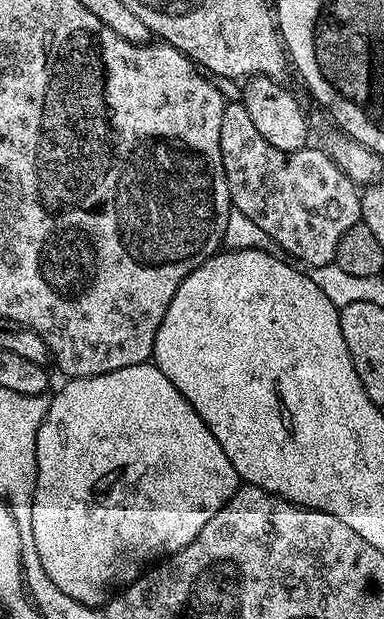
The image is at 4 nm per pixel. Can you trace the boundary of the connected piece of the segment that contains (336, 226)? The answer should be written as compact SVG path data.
M229 101L224 107L220 128L220 151L233 207L254 220L277 247L281 246L285 250L283 253L289 259L297 263L305 262L300 264L308 268L335 263L338 240L342 240L342 236L346 236L350 227L360 221L361 195L356 183L351 182L336 167L334 160L330 160L323 149L312 149L295 150L289 154L282 152L274 148L274 144L267 142L258 132L258 128L254 128L254 120L250 120L243 101Z

